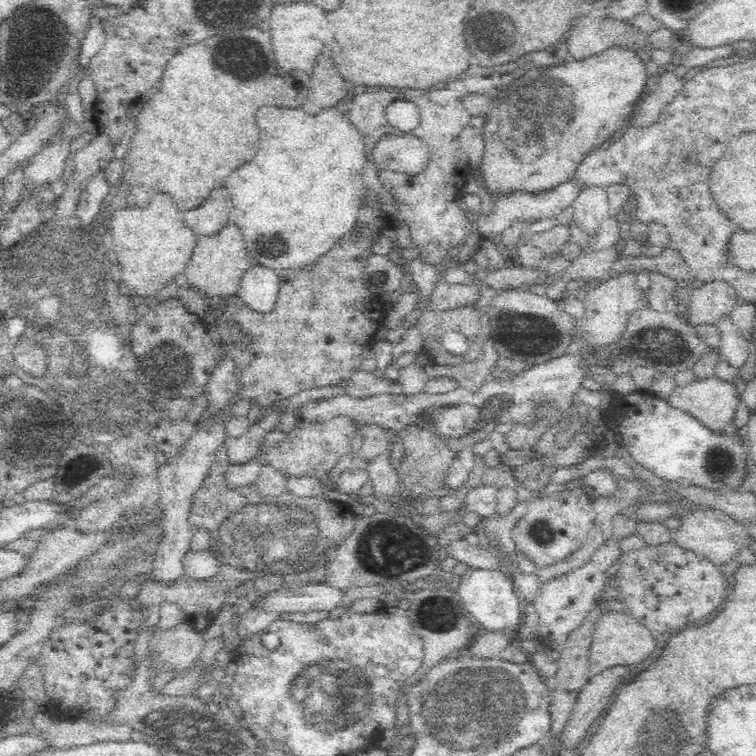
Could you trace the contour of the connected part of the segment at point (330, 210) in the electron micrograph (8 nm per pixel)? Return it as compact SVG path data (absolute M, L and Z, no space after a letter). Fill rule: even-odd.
M264 104L256 112L256 124L260 132L258 152L246 164L234 168L226 180L232 202L240 208L232 212L232 220L238 224L246 248L257 264L275 269L310 264L355 228L363 186L360 170L366 156L364 150L368 151L363 136L356 125L334 108L306 114L300 108Z

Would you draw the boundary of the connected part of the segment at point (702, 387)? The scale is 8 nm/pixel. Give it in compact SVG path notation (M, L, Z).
M715 376L697 379L696 382L676 386L663 400L667 406L686 412L702 426L714 430L722 426L724 422L732 422L739 400L740 389L736 383L728 383L718 379Z

